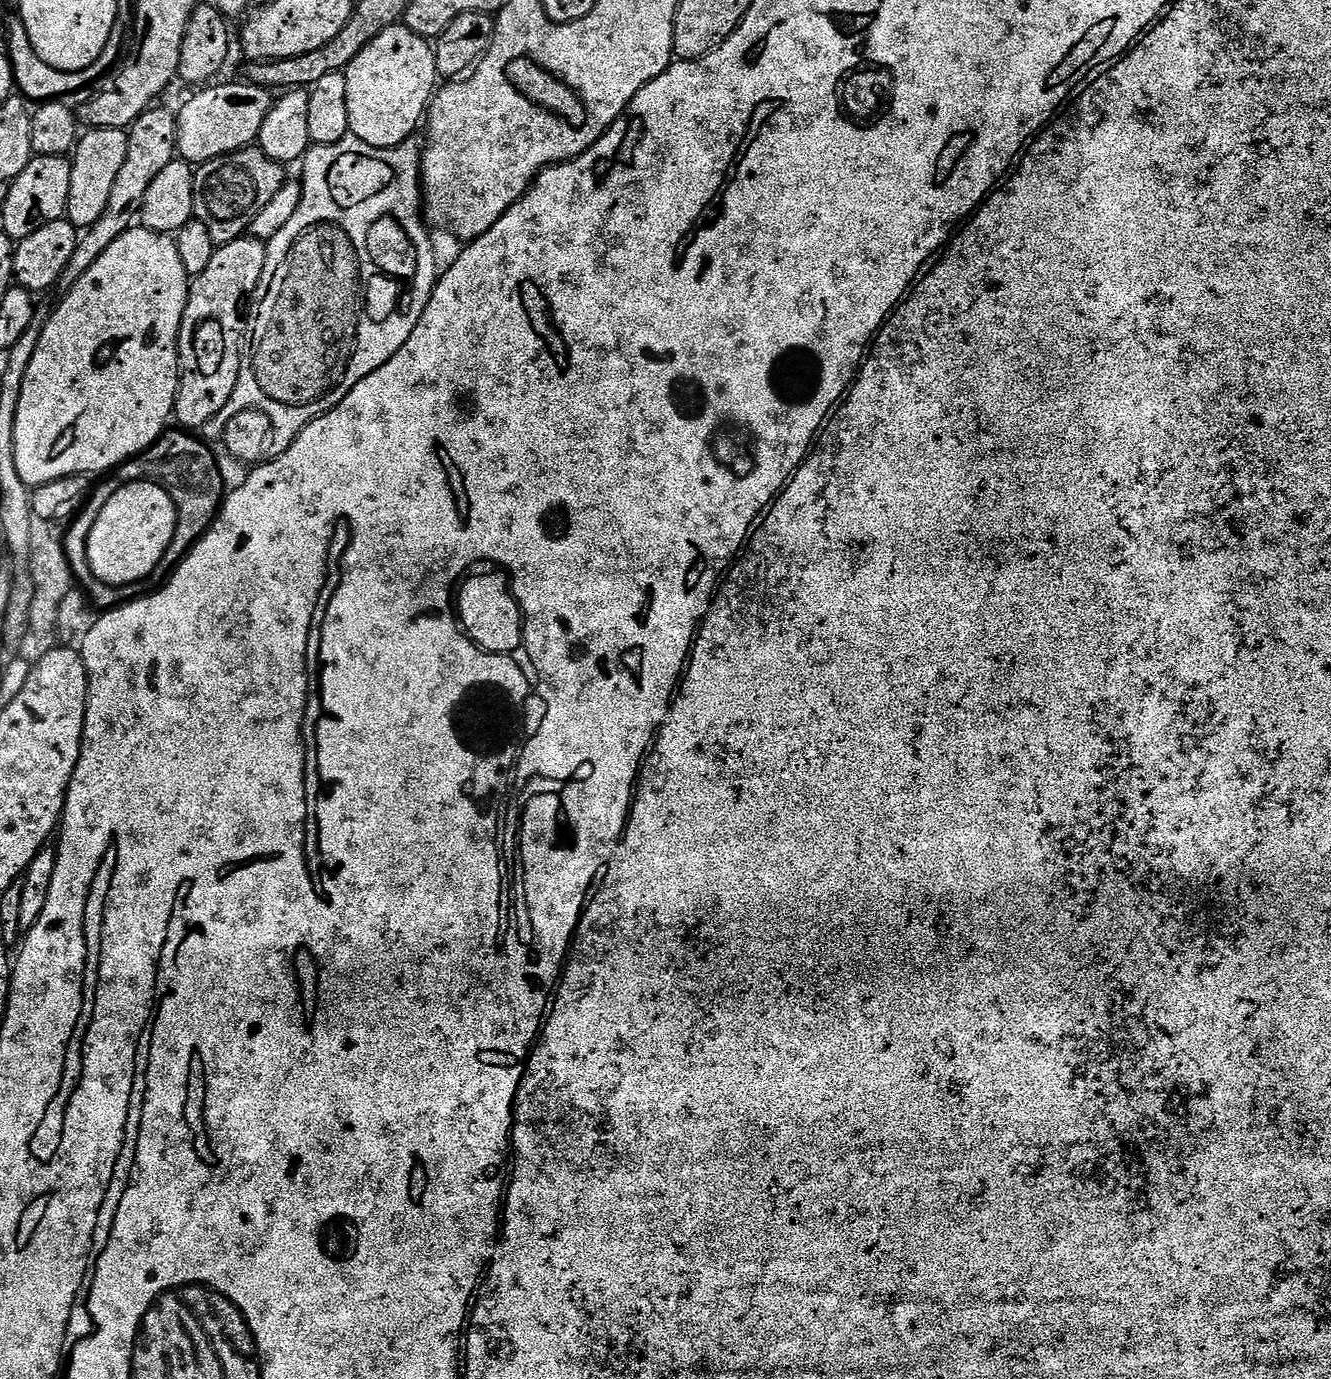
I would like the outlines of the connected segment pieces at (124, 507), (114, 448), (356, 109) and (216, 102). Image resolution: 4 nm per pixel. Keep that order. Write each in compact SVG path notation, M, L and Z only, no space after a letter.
M143 478L127 483L121 483L114 498L110 498L110 502L106 502L106 506L102 507L94 528L90 530L88 540L90 570L102 583L118 588L135 586L139 580L147 581L151 577L152 572L162 562L162 556L166 554L171 539L174 538L177 517L175 504L162 486Z
M134 226L118 242L110 242L106 254L78 278L73 288L63 293L64 301L55 309L51 309L46 326L42 330L42 338L38 338L38 350L34 350L34 358L30 358L30 366L26 369L26 378L22 378L22 394L18 398L18 414L14 422L14 466L18 466L18 474L22 474L22 482L29 486L45 484L60 480L64 476L82 476L92 472L104 472L107 468L116 468L139 456L156 440L159 440L169 427L176 411L176 395L180 385L180 323L186 310L190 277L182 266L182 258L178 258L178 246L171 235L163 232L152 232L143 226Z
M403 23L382 30L343 73L350 114L348 131L375 148L396 148L409 139L419 124L421 127L438 88L435 47Z
M219 84L201 87L197 96L190 97L178 108L176 151L179 159L193 166L249 147L259 137L262 122L266 122L266 114L274 103L273 93L257 84Z

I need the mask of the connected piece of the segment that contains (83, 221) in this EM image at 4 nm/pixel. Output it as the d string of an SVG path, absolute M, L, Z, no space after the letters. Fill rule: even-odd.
M88 128L85 133L77 139L70 156L72 169L66 219L78 230L90 229L102 218L114 181L118 179L118 170L122 170L122 162L126 162L128 145L128 134L123 128Z

